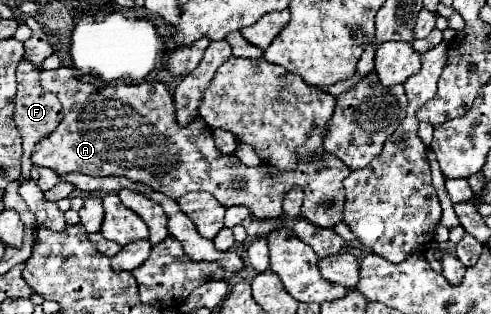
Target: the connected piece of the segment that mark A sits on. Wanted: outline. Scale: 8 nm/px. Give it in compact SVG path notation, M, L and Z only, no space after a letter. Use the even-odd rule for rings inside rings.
M58 68L58 70L42 70L40 72L40 86L46 92L58 94L62 106L64 106L64 120L62 124L44 136L32 150L32 164L34 166L44 166L54 170L56 174L66 174L66 172L80 172L80 174L90 174L90 176L126 176L130 180L136 180L140 184L148 184L150 188L156 188L158 192L164 192L172 200L178 200L180 196L188 192L210 192L220 200L220 204L228 206L246 206L256 218L278 218L282 216L282 200L288 192L288 188L302 186L304 188L304 206L300 216L308 220L310 224L318 228L334 228L338 222L344 220L342 208L344 208L344 186L342 180L352 172L342 160L336 156L324 152L320 158L314 160L300 160L300 164L294 170L278 170L266 162L262 162L256 168L250 168L242 164L234 154L222 154L212 140L210 128L204 124L204 120L194 120L192 124L180 128L176 124L174 116L174 100L168 92L168 88L160 82L132 82L124 84L120 82L118 86L104 86L96 88L94 84L80 82L78 76L74 76L72 68ZM236 176L246 176L246 188L236 190L232 186L232 180ZM322 198L334 198L334 206L324 208L320 204Z

